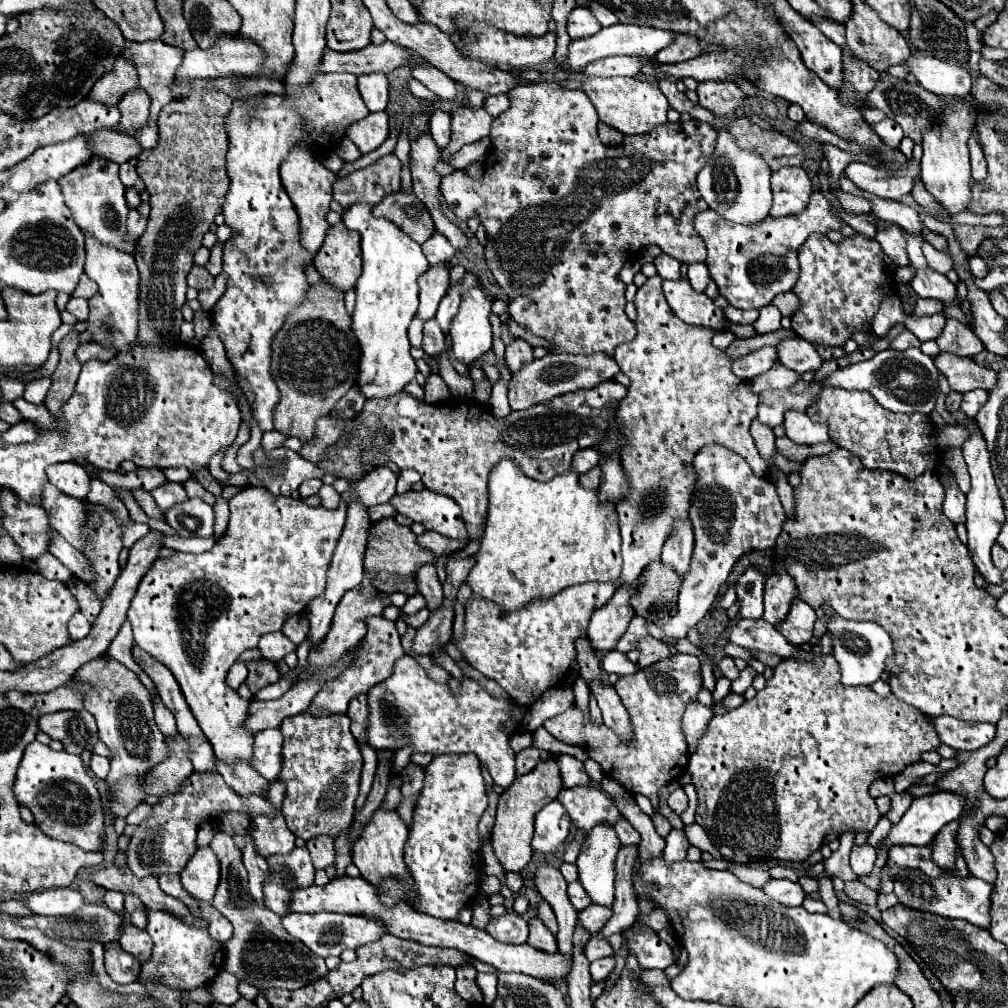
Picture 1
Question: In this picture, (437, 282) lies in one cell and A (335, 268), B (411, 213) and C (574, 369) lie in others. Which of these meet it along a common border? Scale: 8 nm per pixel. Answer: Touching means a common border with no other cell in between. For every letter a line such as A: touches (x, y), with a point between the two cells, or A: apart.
A: apart
B: apart
C: apart

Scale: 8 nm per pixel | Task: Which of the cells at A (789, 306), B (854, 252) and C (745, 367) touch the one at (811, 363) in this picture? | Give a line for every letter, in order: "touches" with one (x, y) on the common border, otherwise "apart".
A: apart
B: touches (807, 340)
C: touches (778, 353)

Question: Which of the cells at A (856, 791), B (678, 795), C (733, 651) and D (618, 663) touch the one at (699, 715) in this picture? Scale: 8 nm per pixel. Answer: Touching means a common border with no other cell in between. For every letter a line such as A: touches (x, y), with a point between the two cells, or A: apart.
A: touches (702, 735)
B: apart
C: apart
D: apart

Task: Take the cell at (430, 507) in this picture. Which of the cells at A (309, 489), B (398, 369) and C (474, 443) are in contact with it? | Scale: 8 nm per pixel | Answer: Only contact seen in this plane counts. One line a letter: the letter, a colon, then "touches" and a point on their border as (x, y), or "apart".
A: apart
B: apart
C: touches (456, 504)

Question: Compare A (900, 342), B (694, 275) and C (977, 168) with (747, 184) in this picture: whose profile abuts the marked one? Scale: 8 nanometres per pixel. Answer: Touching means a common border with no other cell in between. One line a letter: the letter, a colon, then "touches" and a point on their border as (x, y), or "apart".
A: apart
B: apart
C: apart

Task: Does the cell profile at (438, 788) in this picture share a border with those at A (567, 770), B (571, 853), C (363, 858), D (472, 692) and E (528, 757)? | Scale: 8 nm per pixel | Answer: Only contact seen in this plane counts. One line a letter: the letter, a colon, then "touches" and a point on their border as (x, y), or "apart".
A: apart
B: apart
C: touches (404, 859)
D: touches (461, 753)
E: apart

